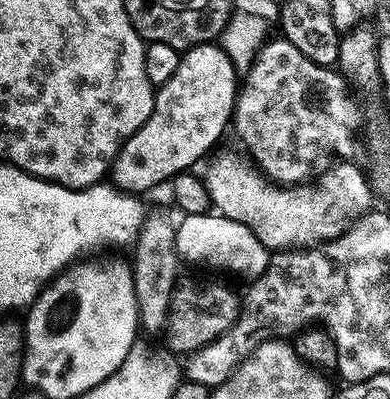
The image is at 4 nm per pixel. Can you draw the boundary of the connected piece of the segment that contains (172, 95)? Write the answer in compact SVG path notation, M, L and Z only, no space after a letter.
M209 43L183 50L178 71L155 90L150 119L126 139L112 162L111 180L125 191L144 195L147 189L163 181L171 182L180 173L191 170L199 157L215 147L224 128L229 128L237 92L238 74L223 47Z

